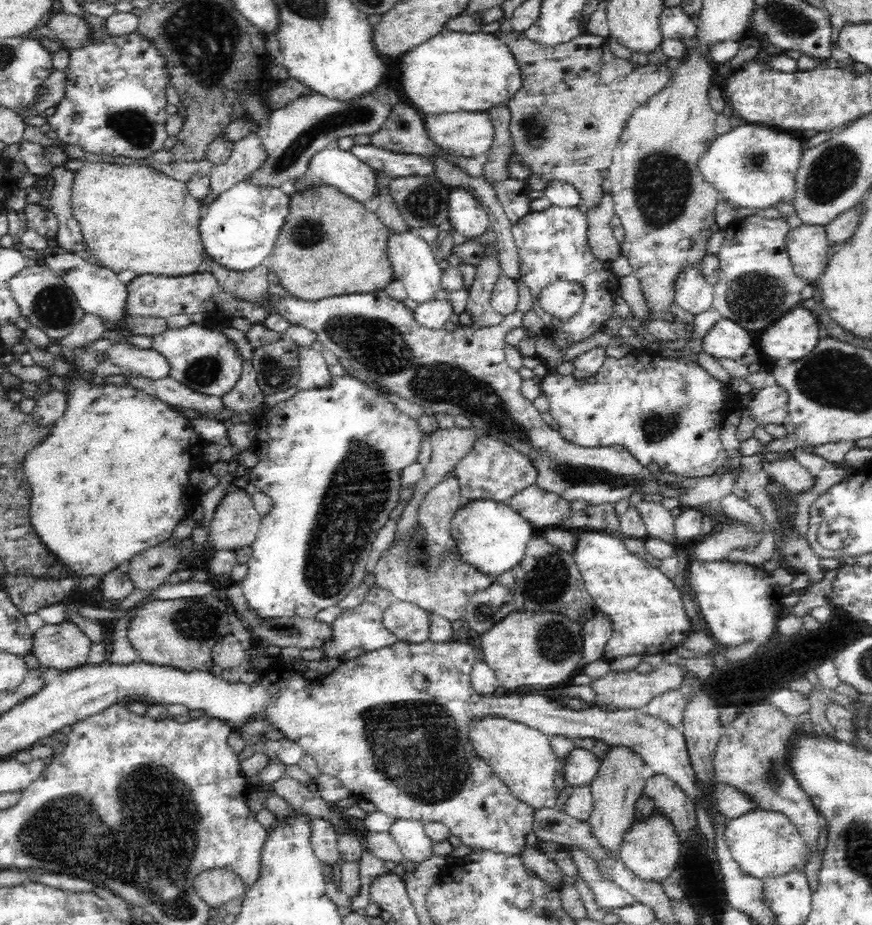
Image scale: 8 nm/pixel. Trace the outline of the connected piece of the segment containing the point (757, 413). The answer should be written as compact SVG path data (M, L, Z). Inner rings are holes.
M775 382L773 386L766 386L756 391L755 397L747 401L747 406L760 426L782 425L789 417L788 400L790 393Z

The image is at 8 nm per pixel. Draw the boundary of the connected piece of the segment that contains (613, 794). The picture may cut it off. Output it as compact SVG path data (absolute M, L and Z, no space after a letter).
M624 746L610 747L605 757L600 761L600 768L594 780L589 784L594 804L587 823L590 825L592 838L594 838L594 841L598 841L598 845L602 847L602 852L608 855L606 861L596 861L599 872L605 880L614 884L614 879L610 877L612 868L608 867L608 859L615 859L619 856L625 834L636 821L636 803L643 795L646 781L642 774L645 764L638 755Z

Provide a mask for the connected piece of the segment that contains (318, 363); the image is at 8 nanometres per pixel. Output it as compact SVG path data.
M304 348L299 356L301 375L296 385L297 391L314 387L326 387L331 382L331 372L322 353L312 348Z

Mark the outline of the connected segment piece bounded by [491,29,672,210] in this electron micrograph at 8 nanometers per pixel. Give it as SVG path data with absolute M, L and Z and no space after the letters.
M499 29L491 33L509 47L522 77L522 84L507 104L511 110L511 144L518 153L521 165L529 166L532 175L543 174L550 181L574 186L580 193L582 207L595 209L604 196L602 174L606 174L606 168L611 165L611 155L620 142L625 124L634 110L666 86L666 82L672 78L672 69L651 63L636 66L629 60L618 58L610 48L609 37L590 32L557 46L538 45L514 30L504 32Z

